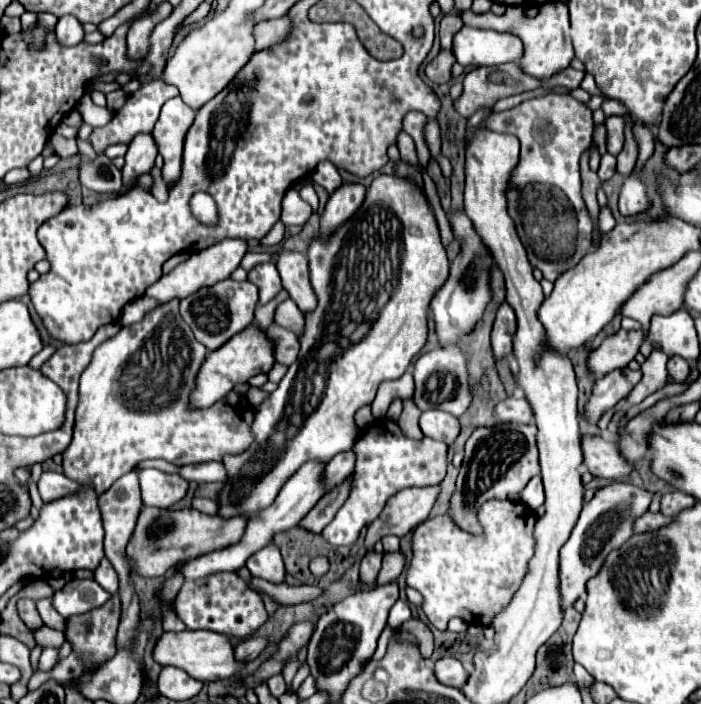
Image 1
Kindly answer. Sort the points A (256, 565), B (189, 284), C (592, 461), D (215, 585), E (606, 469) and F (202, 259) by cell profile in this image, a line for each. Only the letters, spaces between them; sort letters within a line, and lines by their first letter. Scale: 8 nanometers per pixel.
A
B F
C E
D

